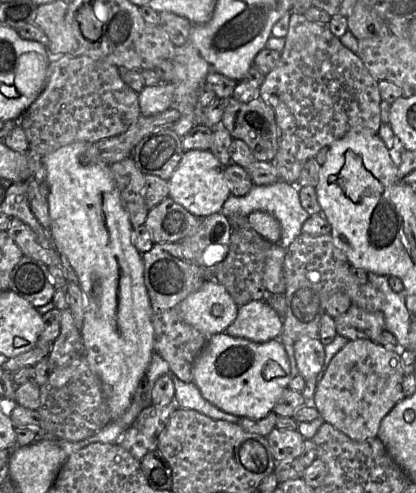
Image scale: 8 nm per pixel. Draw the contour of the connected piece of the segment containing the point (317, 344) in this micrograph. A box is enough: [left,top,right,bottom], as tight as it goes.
[294,336,325,379]

